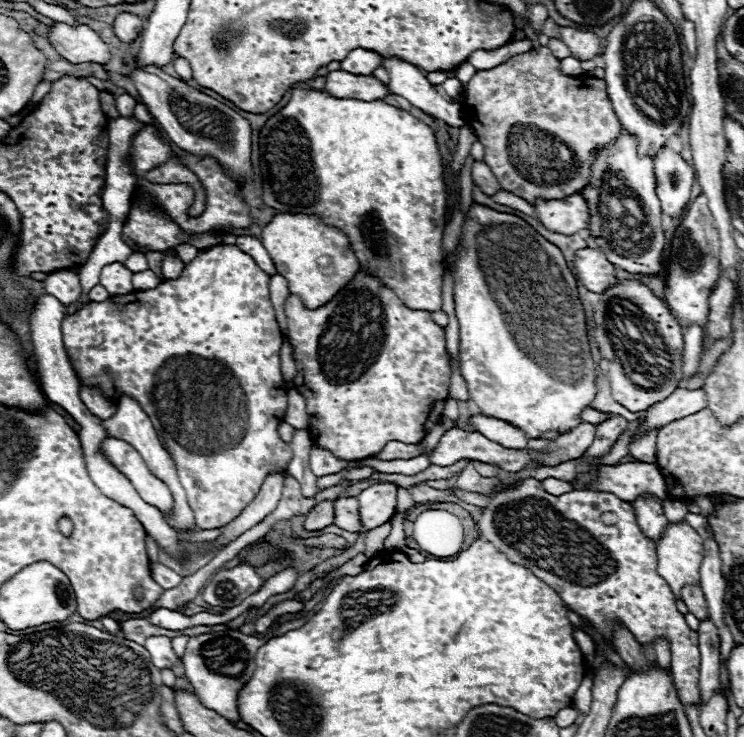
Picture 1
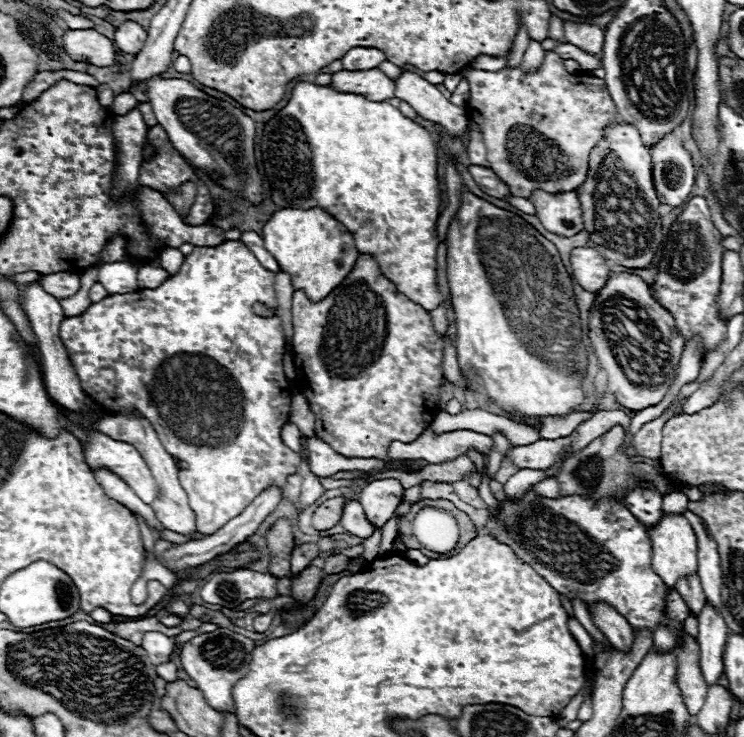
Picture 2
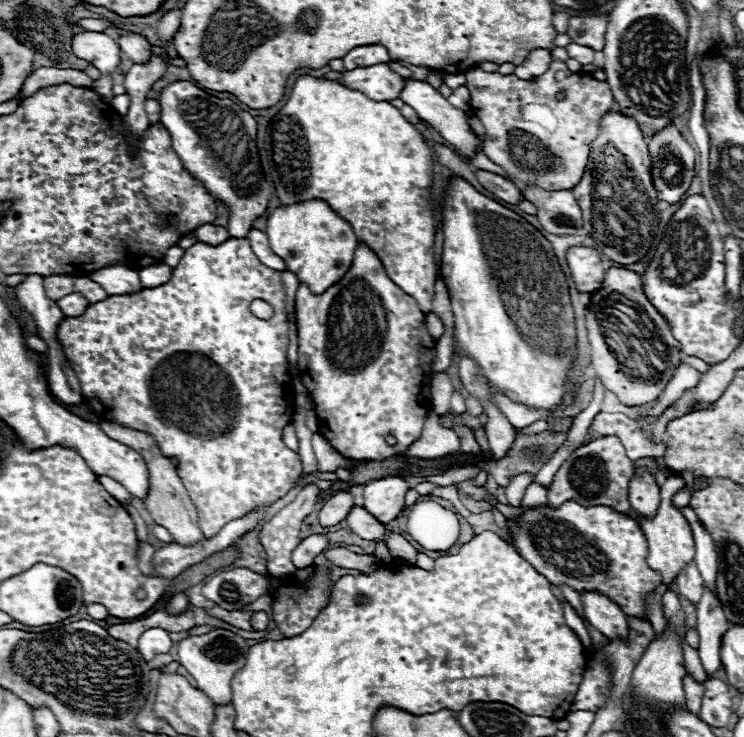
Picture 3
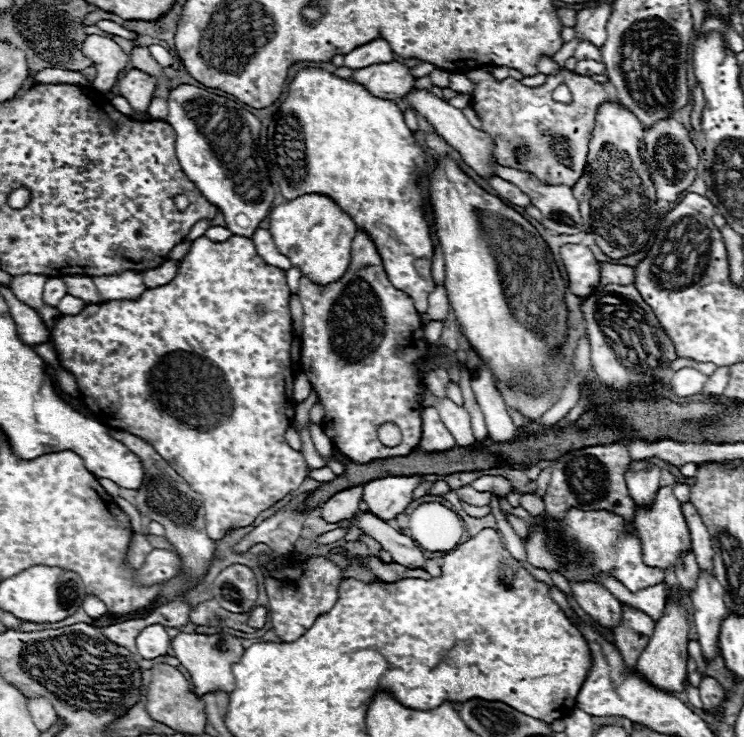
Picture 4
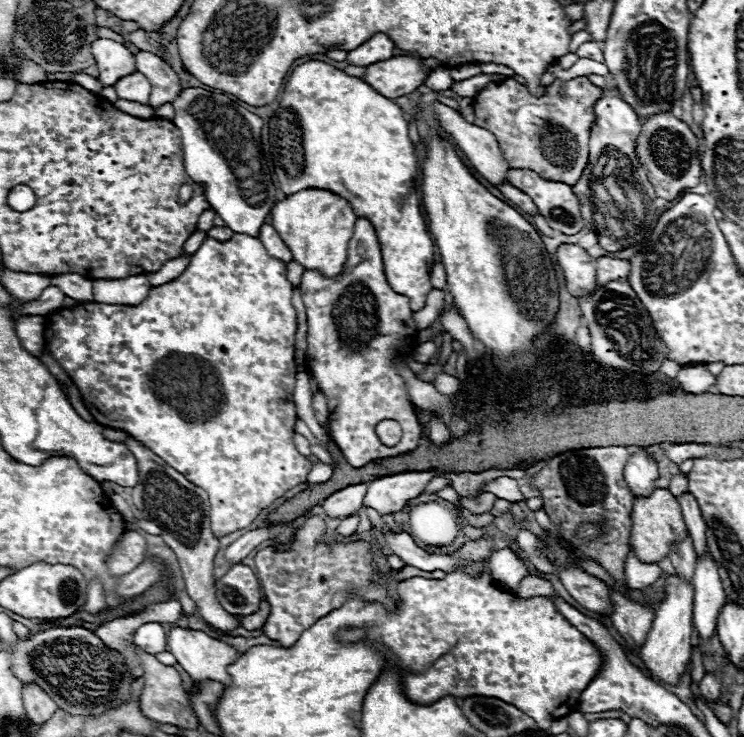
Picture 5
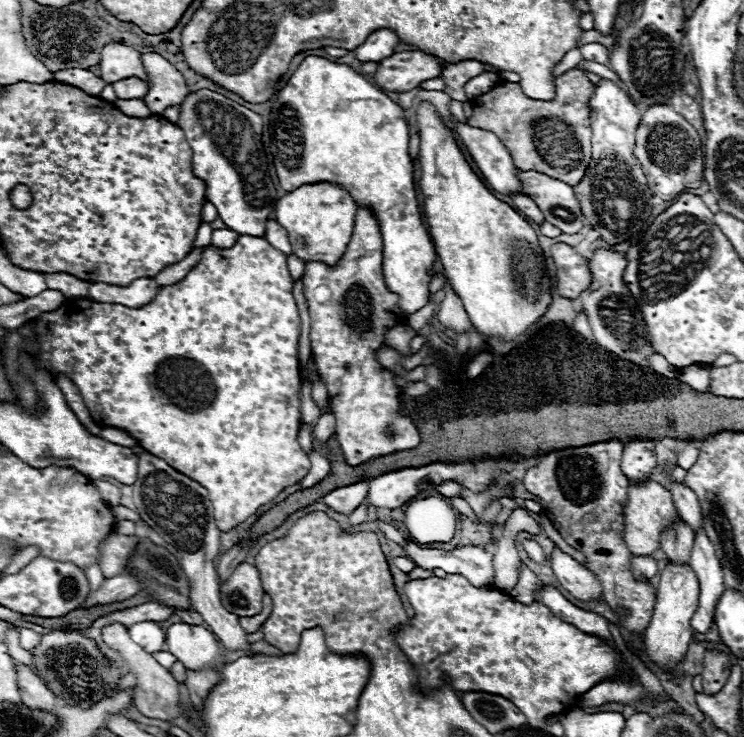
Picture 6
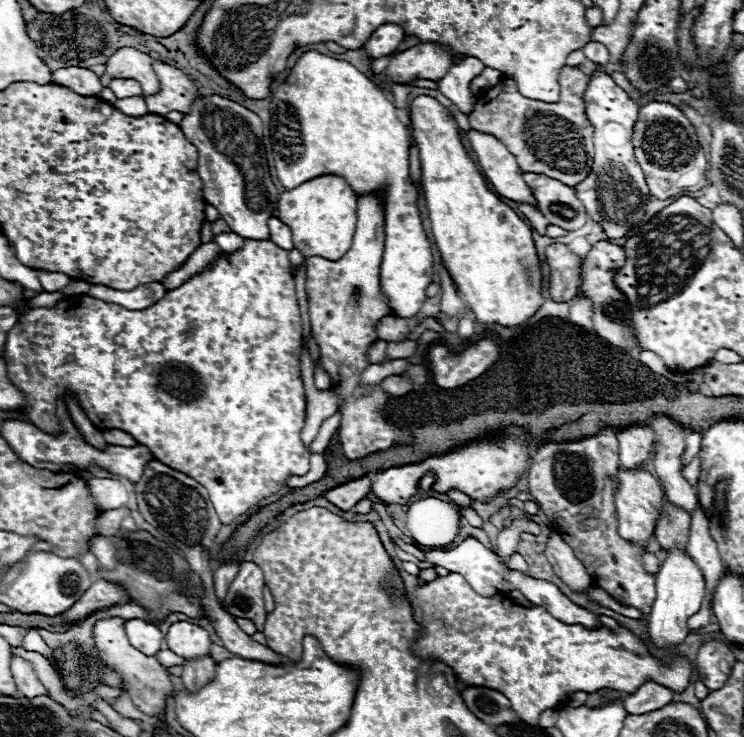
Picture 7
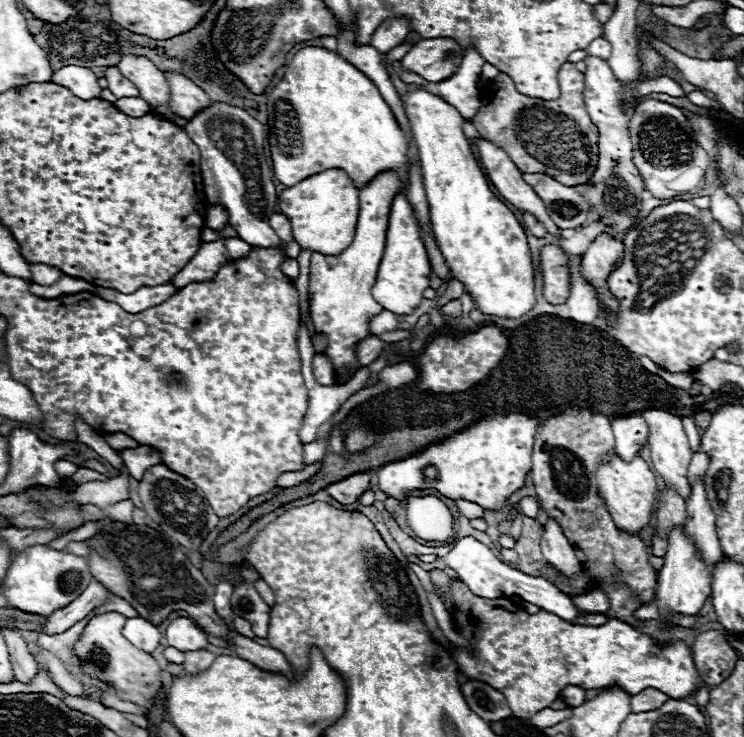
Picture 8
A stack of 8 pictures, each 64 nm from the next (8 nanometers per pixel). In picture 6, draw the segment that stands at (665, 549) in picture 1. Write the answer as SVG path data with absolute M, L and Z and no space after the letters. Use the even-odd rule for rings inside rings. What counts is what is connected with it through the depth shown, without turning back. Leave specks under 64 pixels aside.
M650 480L646 484L630 484L628 504L624 506L624 518L626 518L624 540L628 544L628 550L634 556L652 556L656 550L660 550L662 532L666 528L672 528L680 516L672 502L672 494L658 482Z

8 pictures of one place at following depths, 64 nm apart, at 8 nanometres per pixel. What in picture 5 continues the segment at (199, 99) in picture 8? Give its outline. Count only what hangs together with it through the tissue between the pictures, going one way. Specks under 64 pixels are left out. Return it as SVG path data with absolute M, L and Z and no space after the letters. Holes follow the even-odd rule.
M136 52L134 54L136 58L136 66L142 74L146 74L146 78L150 80L152 84L152 94L150 94L150 106L156 108L160 104L166 104L166 102L172 102L178 92L182 90L180 88L180 80L176 76L176 72L162 60L158 58L156 54L152 52Z

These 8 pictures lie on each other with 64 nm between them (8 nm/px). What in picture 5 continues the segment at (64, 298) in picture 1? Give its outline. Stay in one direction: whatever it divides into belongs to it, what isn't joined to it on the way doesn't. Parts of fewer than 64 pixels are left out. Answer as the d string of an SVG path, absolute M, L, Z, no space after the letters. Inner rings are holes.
M48 286L36 302L20 304L20 312L24 312L24 314L42 314L44 316L44 314L50 314L50 312L58 310L62 306L64 298L66 296L58 286Z

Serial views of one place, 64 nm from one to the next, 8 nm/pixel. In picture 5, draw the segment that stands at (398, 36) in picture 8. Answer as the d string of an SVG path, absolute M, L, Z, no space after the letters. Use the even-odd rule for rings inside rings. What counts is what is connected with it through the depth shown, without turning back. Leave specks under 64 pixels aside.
M376 34L356 50L350 50L346 60L352 66L370 66L374 62L382 62L392 56L394 56L394 42L386 34Z

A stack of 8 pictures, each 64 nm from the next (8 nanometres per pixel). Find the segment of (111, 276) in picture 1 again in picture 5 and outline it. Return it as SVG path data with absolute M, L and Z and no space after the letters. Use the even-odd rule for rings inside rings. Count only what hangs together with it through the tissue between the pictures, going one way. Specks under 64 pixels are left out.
M130 276L114 282L92 280L94 302L102 304L140 304L152 288L146 276Z

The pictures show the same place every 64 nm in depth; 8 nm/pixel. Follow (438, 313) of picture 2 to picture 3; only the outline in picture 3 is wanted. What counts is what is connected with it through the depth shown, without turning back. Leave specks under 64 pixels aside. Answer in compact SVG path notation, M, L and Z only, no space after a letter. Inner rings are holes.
M434 312L426 314L426 326L428 326L428 332L432 334L432 338L436 338L436 340L444 334L444 324L438 318L438 314L434 314Z

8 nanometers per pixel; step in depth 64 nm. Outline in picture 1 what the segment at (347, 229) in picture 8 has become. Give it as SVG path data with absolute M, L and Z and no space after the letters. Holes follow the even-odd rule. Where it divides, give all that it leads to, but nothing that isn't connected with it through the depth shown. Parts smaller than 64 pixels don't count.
M276 214L262 230L262 246L274 258L276 274L288 280L290 294L302 298L302 304L310 310L326 306L360 270L348 238L340 230L324 226L316 216Z

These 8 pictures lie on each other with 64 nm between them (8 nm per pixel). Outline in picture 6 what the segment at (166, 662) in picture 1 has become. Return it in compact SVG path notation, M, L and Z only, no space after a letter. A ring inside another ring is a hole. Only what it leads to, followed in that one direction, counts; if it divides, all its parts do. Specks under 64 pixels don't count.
M138 622L138 624L128 628L128 634L148 654L160 652L164 648L164 642L166 642L166 634L162 632L162 628L156 622Z

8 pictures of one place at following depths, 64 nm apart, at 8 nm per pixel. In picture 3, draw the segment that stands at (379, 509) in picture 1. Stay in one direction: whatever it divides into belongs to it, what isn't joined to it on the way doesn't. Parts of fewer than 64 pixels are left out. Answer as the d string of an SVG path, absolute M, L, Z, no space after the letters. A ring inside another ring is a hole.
M388 476L382 480L372 480L364 486L364 508L378 518L378 522L388 524L404 508L404 496L408 486L402 478Z

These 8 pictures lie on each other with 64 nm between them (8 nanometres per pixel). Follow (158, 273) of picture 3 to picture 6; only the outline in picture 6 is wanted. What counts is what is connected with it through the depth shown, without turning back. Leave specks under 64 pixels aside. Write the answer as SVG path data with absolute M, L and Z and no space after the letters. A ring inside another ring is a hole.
M196 248L182 262L166 266L166 270L162 270L162 274L156 274L152 280L158 282L158 286L170 286L180 282L190 272L190 268L200 260L200 256L202 256L202 248Z

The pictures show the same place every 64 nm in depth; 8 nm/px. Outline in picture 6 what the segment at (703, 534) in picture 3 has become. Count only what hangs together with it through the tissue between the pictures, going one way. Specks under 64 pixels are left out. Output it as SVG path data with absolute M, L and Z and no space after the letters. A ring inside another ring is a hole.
M670 484L668 490L672 494L672 500L674 500L682 520L694 532L698 532L702 526L702 510L700 510L700 502L698 502L696 494L688 486L682 486L682 484Z

